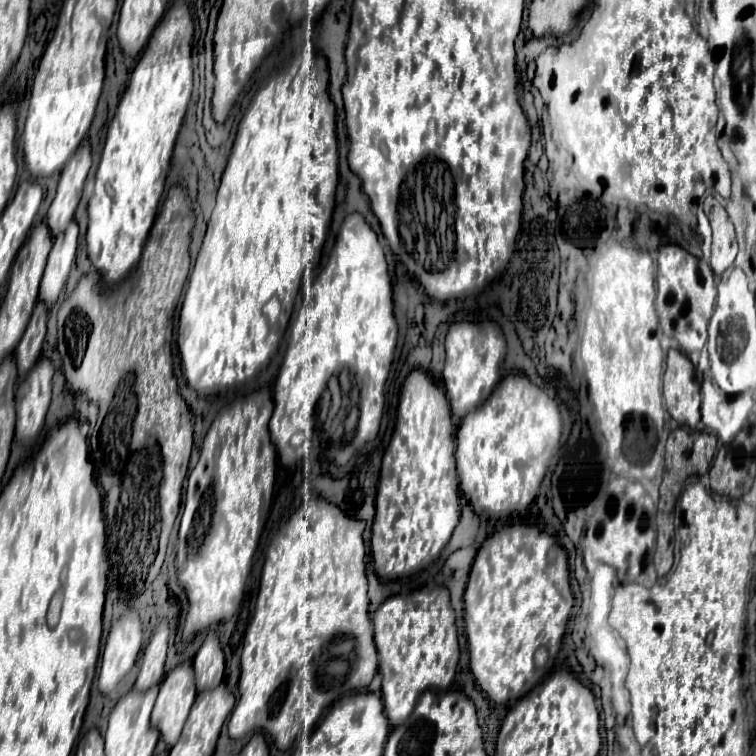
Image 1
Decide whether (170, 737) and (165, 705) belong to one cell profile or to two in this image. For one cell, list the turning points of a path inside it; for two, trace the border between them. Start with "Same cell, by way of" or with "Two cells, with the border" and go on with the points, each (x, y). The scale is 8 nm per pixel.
Same cell, by way of (169, 720)

